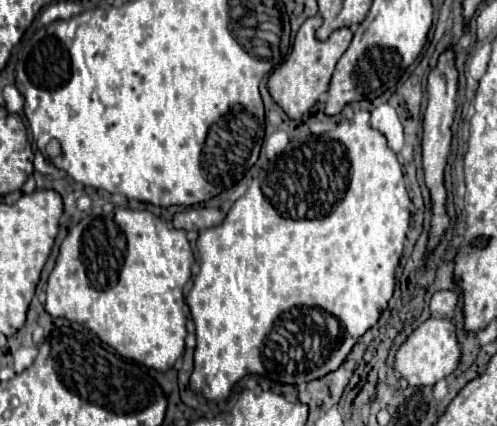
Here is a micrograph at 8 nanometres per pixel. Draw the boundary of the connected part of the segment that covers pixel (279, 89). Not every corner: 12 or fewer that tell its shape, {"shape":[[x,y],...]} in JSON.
{"shape":[[313,17],[297,31],[269,93],[301,119],[327,91],[353,31],[315,37]]}

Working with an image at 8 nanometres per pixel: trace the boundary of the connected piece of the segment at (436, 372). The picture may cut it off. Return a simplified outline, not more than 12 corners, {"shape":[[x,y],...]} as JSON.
{"shape":[[429,317],[397,349],[411,387],[435,385],[459,365],[455,325]]}

